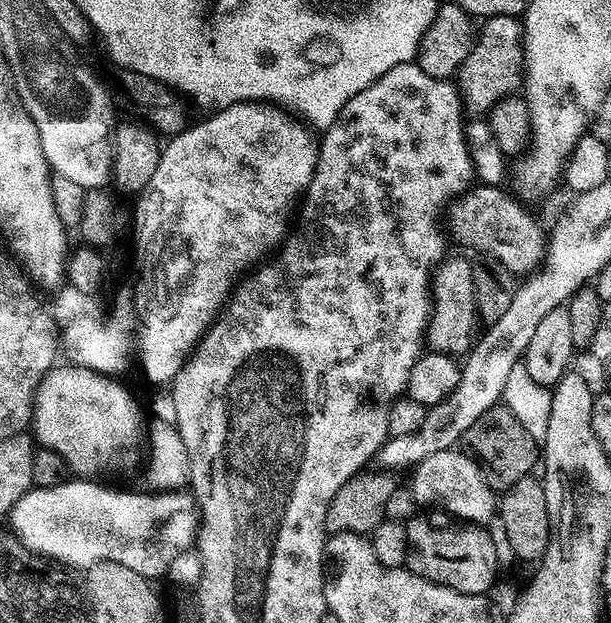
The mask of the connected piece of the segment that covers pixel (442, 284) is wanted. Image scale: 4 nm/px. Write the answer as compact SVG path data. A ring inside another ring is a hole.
M456 255L447 258L434 275L434 312L430 321L426 343L433 352L444 352L453 357L463 357L478 339L476 319L478 308L474 289L473 260Z

